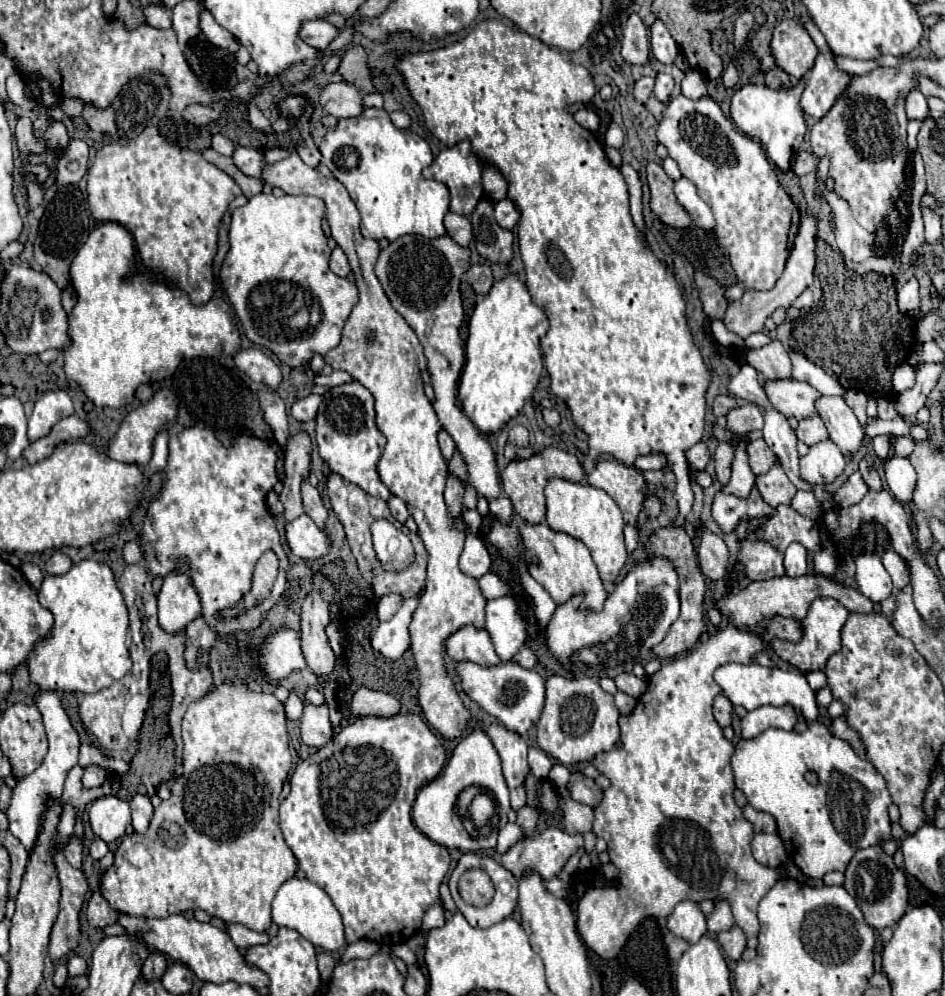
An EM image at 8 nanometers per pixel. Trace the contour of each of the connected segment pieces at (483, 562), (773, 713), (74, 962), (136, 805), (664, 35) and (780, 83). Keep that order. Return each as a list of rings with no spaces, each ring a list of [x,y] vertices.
[[[468,533],[464,541],[464,551],[460,555],[460,571],[474,579],[480,579],[484,573],[488,573],[488,569],[490,569],[490,553],[484,541]]]
[[[764,705],[764,707],[750,711],[742,719],[742,737],[752,739],[770,727],[792,731],[794,725],[796,725],[796,711],[790,705],[784,705],[784,707]]]
[[[72,957],[68,967],[68,977],[76,977],[76,975],[86,975],[86,961],[82,957]]]
[[[134,795],[130,799],[130,807],[132,807],[132,827],[136,833],[144,833],[148,831],[150,819],[152,819],[152,803],[146,795]]]
[[[658,19],[650,27],[650,47],[652,47],[652,55],[660,63],[674,63],[674,59],[678,55],[678,45],[676,45],[674,37],[670,35],[668,27]]]
[[[774,67],[764,77],[766,77],[766,85],[772,87],[772,89],[776,89],[776,87],[792,87],[792,79],[780,67]]]

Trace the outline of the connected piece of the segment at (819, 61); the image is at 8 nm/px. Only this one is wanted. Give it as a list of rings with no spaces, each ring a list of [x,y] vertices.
[[[800,15],[798,23],[810,33],[810,37],[814,39],[814,43],[820,49],[820,53],[816,57],[816,63],[808,73],[804,93],[802,93],[802,99],[800,99],[800,107],[806,115],[820,119],[830,111],[830,107],[834,105],[838,95],[848,87],[850,75],[836,67],[836,63],[832,61],[832,51],[828,49],[824,35],[810,21],[810,17]]]

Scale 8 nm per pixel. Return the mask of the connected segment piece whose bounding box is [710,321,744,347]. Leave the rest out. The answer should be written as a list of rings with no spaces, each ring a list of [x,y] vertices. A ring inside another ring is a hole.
[[[712,321],[711,322],[711,331],[715,340],[722,344],[723,346],[738,345],[738,347],[742,347],[744,345],[744,339],[740,339],[738,335],[734,335],[734,333],[730,333],[726,327],[724,327],[724,323],[722,321]]]

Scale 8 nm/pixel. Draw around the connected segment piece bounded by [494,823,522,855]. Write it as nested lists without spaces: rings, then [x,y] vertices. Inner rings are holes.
[[[508,823],[504,829],[500,829],[500,837],[494,847],[494,853],[498,853],[498,855],[506,853],[520,839],[522,839],[522,829],[516,823]]]

